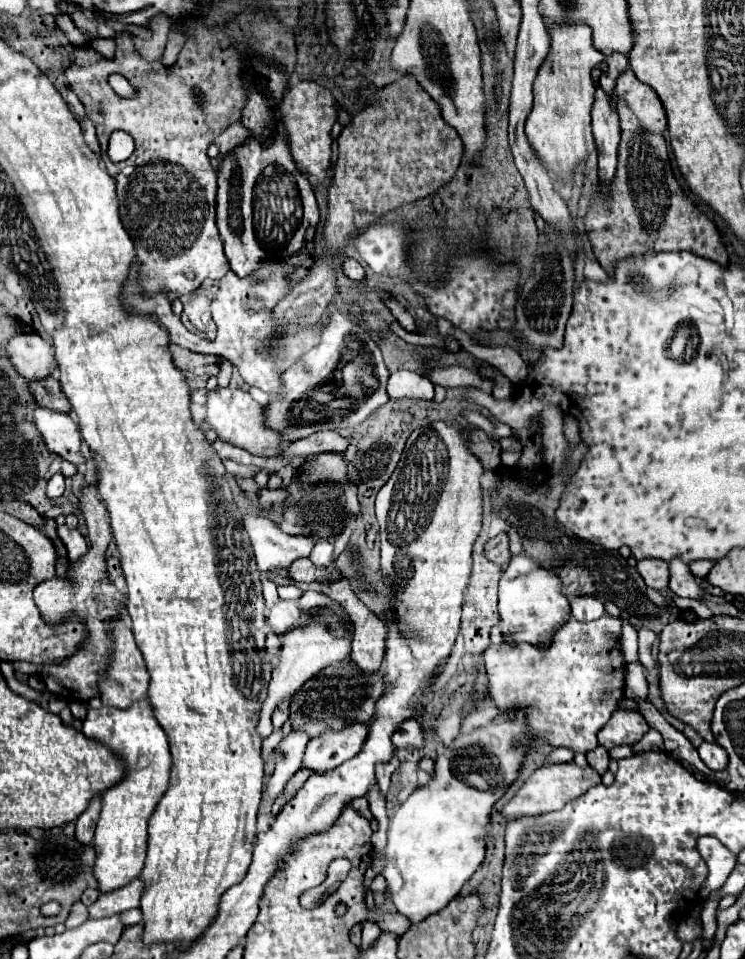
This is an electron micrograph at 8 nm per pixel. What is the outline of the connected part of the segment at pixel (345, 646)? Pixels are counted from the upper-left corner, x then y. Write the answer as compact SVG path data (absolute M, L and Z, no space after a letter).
M312 623L308 627L296 629L296 631L288 631L286 635L280 637L282 639L282 653L280 653L280 663L272 673L272 681L268 687L268 697L262 705L262 715L260 715L260 723L258 723L258 733L262 739L266 739L272 733L272 713L276 709L276 705L292 695L294 691L298 691L310 677L318 675L324 667L328 667L330 663L338 663L338 661L346 661L350 655L350 643L352 643L352 635L348 633L342 639L336 639L330 635L330 631L320 625L320 623Z

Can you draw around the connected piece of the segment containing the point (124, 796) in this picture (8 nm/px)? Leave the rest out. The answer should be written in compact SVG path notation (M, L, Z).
M138 701L126 711L106 705L100 709L88 709L82 721L82 731L86 737L112 747L126 765L126 777L118 787L112 787L102 795L102 813L96 823L94 877L98 879L100 893L106 893L136 879L144 867L148 819L168 787L170 751L166 733L158 725L150 701Z

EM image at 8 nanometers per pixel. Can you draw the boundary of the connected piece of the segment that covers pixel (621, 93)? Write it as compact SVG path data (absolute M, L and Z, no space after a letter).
M630 67L618 77L616 95L628 103L628 107L644 123L648 133L666 131L666 113L656 91L646 83L642 85L642 81L638 81L638 77Z

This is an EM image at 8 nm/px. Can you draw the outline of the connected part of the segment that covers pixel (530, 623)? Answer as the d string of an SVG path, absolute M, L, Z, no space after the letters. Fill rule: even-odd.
M524 551L516 555L500 579L500 627L504 641L510 645L530 643L538 647L548 647L550 637L558 627L570 619L570 603L560 593L560 579L556 571L546 571L538 567Z

